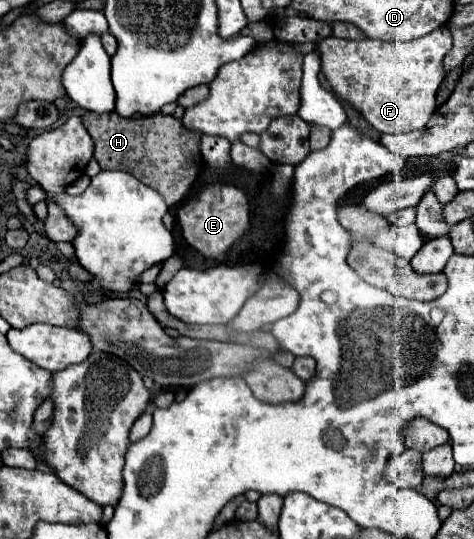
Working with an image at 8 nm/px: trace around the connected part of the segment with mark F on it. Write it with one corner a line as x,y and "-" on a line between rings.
439,27
431,33
427,33
421,39
413,39
407,43
397,43
397,41
379,41
379,39
361,39
361,41
347,41
339,37
327,37
317,41
317,49
321,53
321,71
331,83
331,89
351,103
363,117
365,121
375,127
379,133
409,133
423,129
431,115
437,109
435,95
437,89
445,77
443,71
443,57
447,51
453,47
453,37
451,31
445,27

